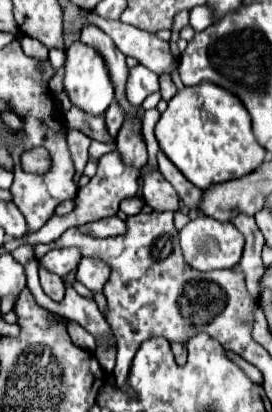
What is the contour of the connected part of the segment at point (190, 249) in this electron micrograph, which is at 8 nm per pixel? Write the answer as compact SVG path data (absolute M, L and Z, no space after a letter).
M197 216L183 230L179 230L179 240L185 262L199 272L225 270L237 266L245 244L243 234L231 222L217 222L215 218L207 218L207 216Z

